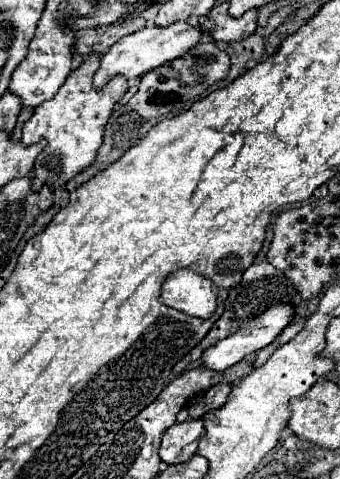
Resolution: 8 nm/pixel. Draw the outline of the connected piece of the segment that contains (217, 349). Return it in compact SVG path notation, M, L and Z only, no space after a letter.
M280 304L272 306L268 312L264 312L260 318L254 318L244 330L238 330L236 334L220 340L212 350L204 352L202 364L210 370L222 372L236 362L240 362L244 356L258 352L266 348L274 338L292 322L294 318L294 306Z

